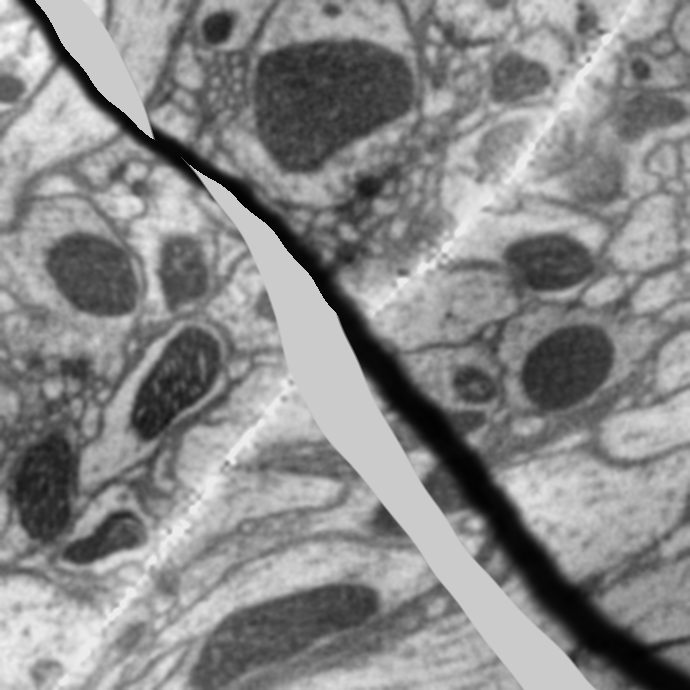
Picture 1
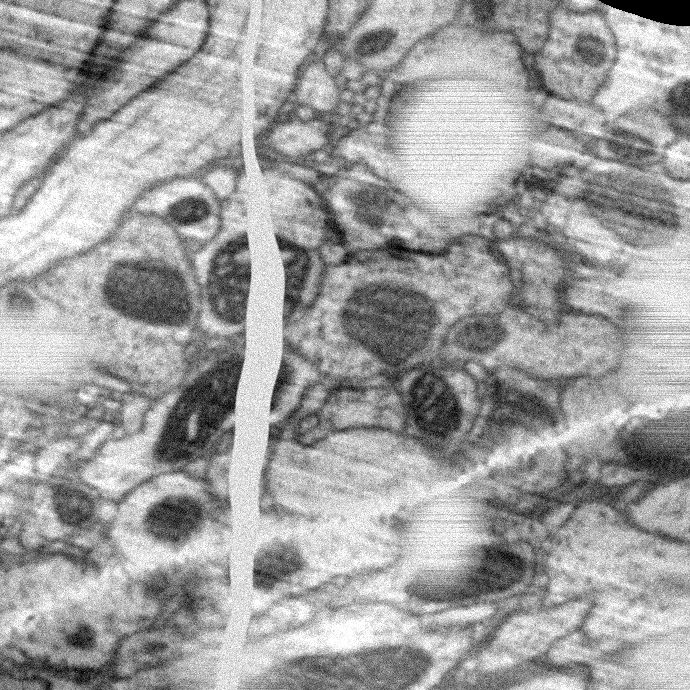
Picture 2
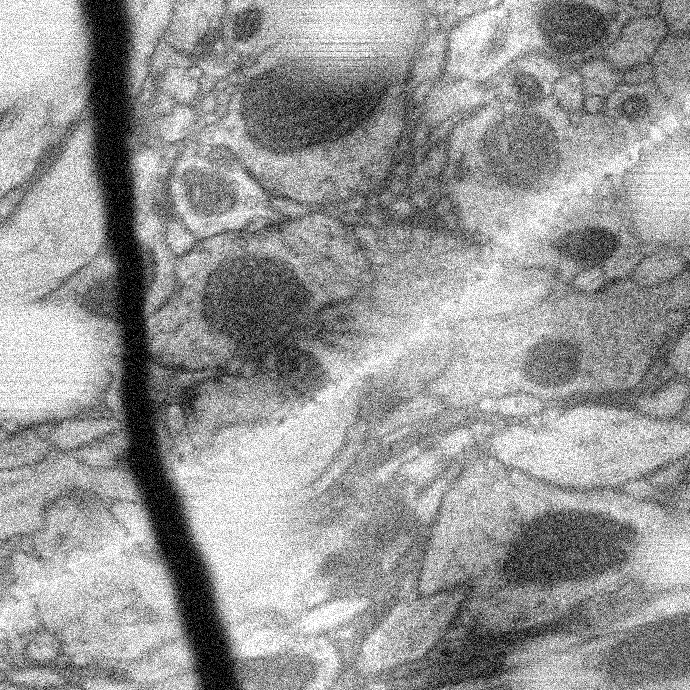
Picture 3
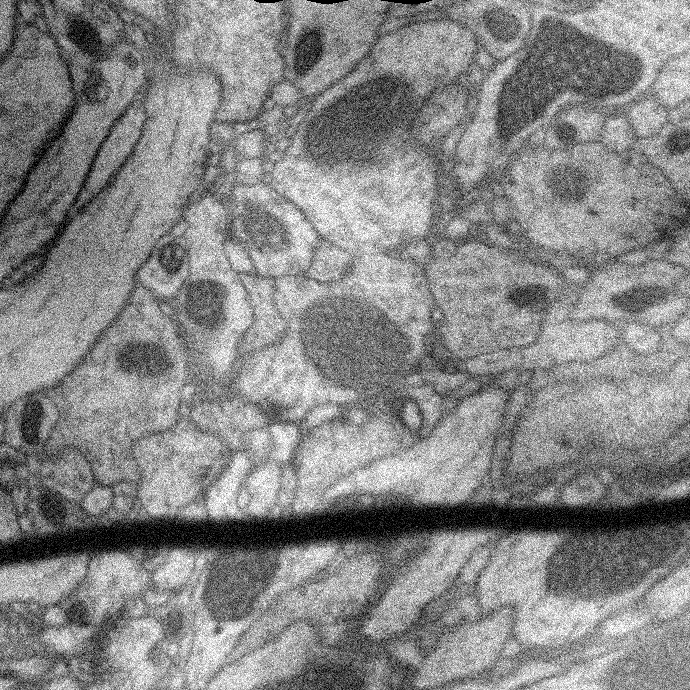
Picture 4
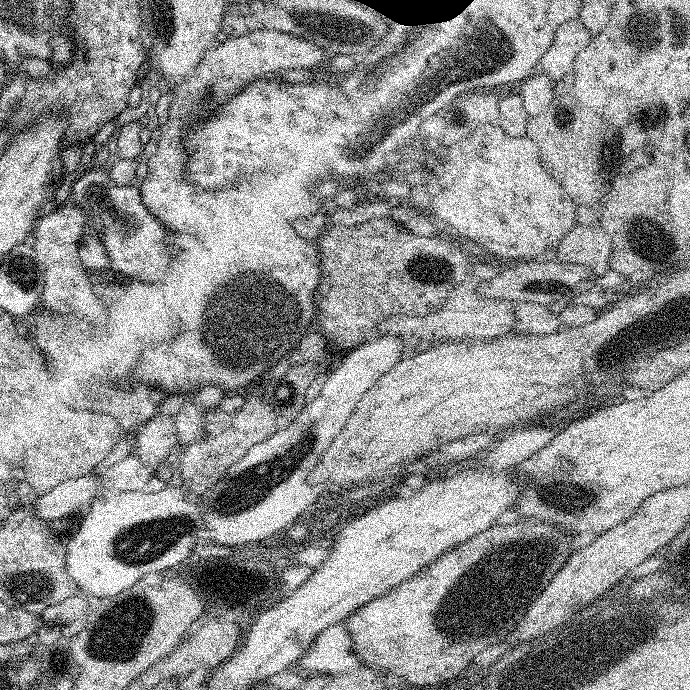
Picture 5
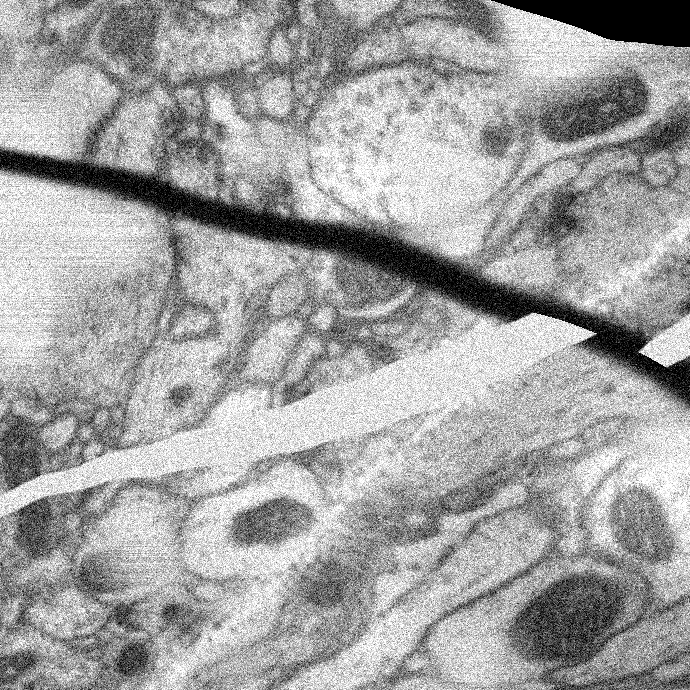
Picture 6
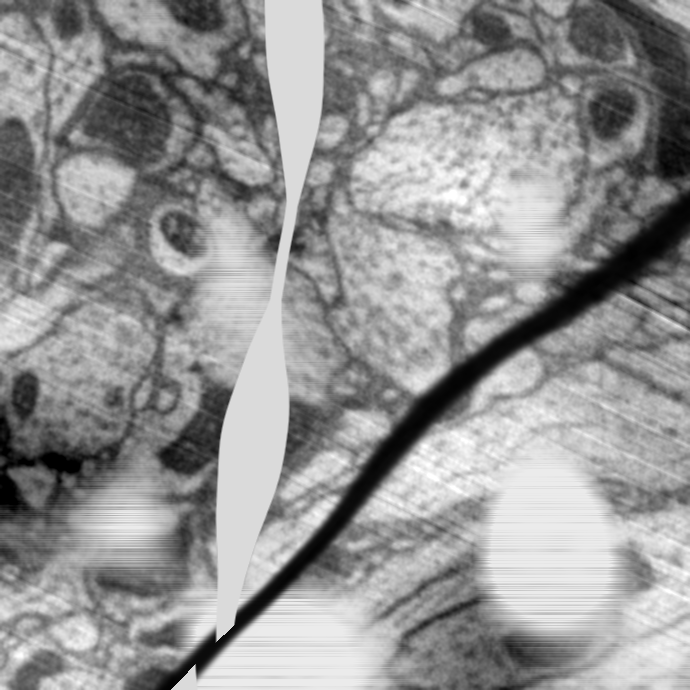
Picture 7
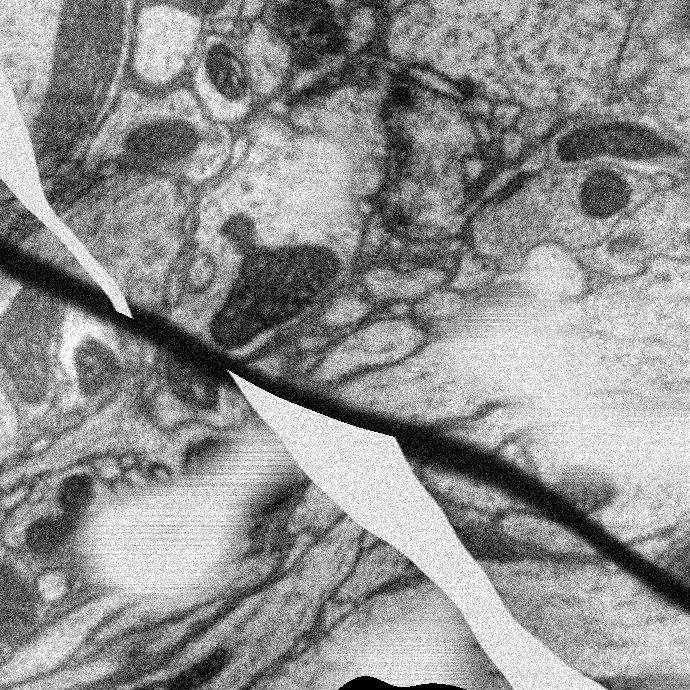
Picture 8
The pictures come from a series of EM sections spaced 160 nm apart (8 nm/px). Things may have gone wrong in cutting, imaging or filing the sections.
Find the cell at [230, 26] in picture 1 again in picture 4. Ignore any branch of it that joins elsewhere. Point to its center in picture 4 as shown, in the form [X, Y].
[337, 15]

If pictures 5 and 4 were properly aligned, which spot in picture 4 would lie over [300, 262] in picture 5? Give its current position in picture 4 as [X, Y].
[407, 294]

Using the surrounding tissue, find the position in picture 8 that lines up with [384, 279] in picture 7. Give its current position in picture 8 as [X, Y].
[420, 150]

